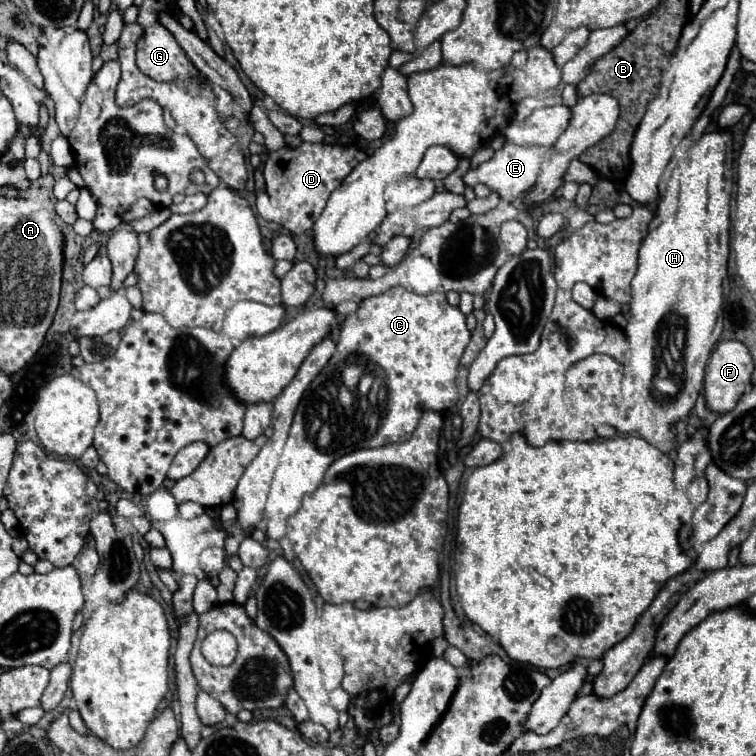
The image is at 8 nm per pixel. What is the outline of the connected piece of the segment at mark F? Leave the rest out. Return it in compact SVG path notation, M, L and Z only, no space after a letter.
M720 341L716 345L716 349L712 351L710 359L708 359L706 375L704 375L704 397L706 397L708 409L718 413L718 415L732 411L736 407L740 395L750 385L752 371L754 371L754 363L752 363L750 351L744 343L740 343L740 341Z

